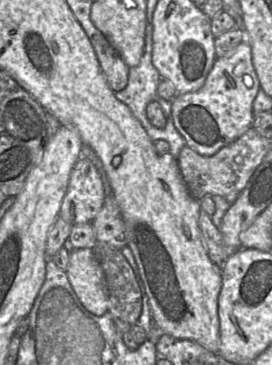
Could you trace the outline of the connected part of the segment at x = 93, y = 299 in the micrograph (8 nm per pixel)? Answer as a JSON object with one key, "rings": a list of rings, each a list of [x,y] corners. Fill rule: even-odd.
{"rings":[[[93,249],[72,250],[66,273],[80,302],[90,313],[101,316],[109,311],[105,274]]]}

